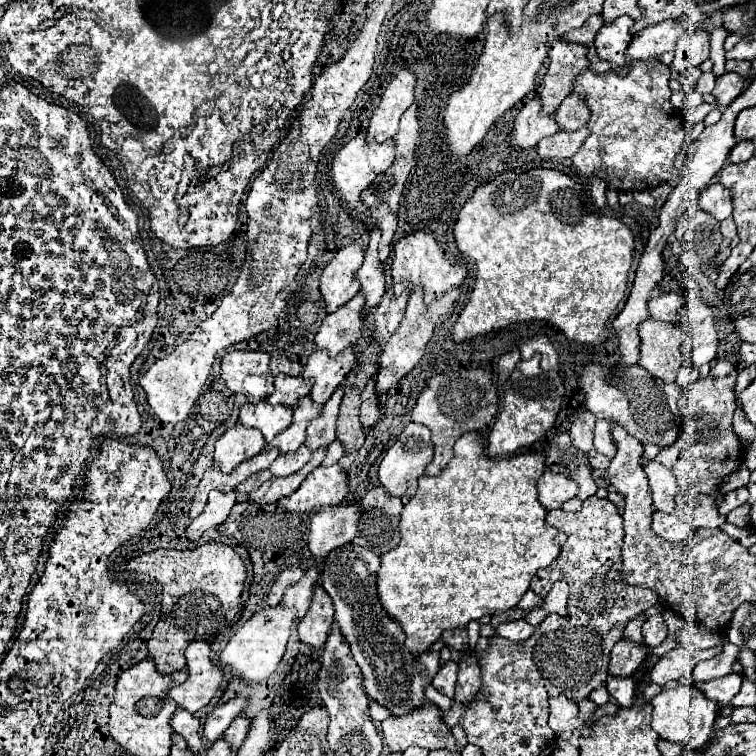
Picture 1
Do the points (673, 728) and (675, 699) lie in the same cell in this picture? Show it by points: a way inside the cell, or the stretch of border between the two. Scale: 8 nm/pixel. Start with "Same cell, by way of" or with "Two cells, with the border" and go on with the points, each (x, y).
Same cell, by way of (673, 714)

